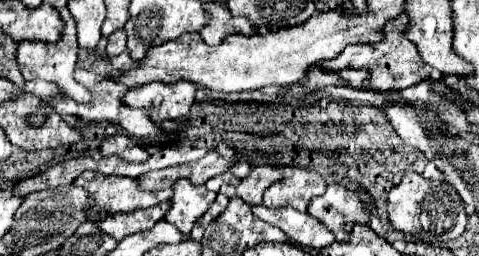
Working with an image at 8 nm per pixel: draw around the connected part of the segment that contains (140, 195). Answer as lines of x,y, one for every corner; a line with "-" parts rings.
84,172
74,182
94,196
94,208
90,208
88,220
98,224
100,212
132,212
140,208
150,208
160,202
170,200
174,194
172,188
158,192
144,192
138,188
134,178
128,176
106,176
100,172

